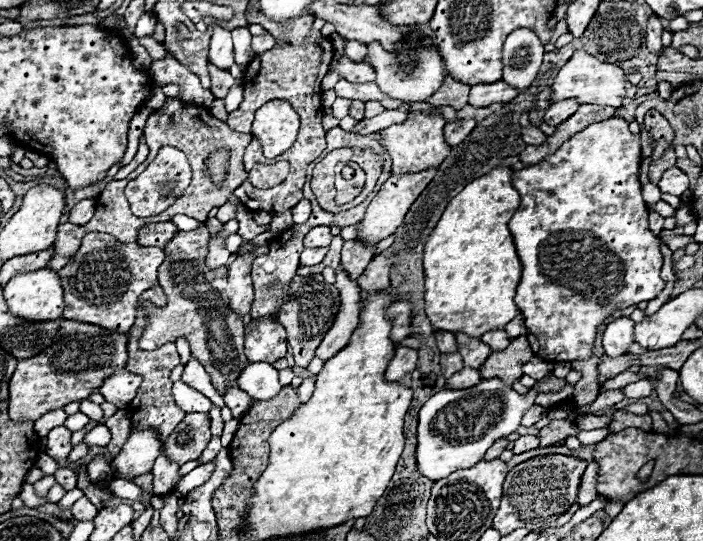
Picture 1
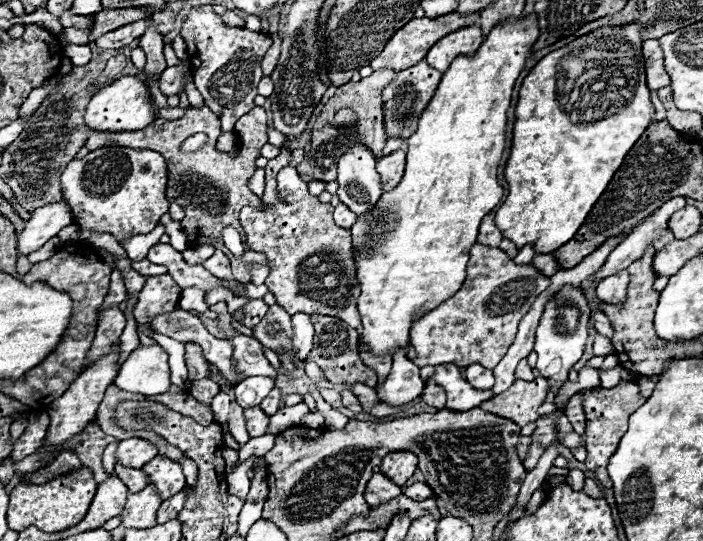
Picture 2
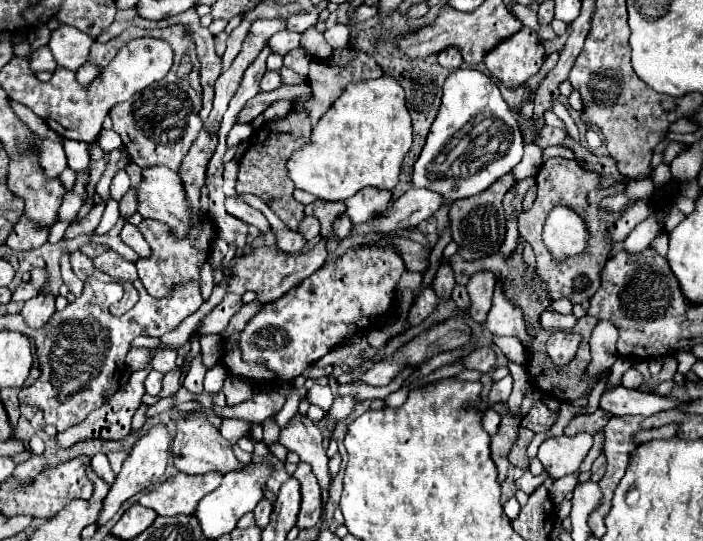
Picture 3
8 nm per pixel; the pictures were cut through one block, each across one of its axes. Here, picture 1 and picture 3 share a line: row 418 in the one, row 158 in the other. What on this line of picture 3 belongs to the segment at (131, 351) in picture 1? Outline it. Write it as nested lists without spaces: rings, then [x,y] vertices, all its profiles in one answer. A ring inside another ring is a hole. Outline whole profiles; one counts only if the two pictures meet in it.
[[[187,77],[186,82],[158,82],[158,84],[154,84],[154,88],[138,92],[130,100],[120,102],[110,110],[112,130],[116,130],[122,136],[124,148],[130,152],[132,162],[136,162],[138,166],[160,166],[160,164],[164,164],[170,170],[178,172],[182,158],[186,156],[194,138],[198,136],[198,130],[202,128],[202,120],[198,118],[200,108],[202,108],[200,79],[199,81],[188,81]]]

